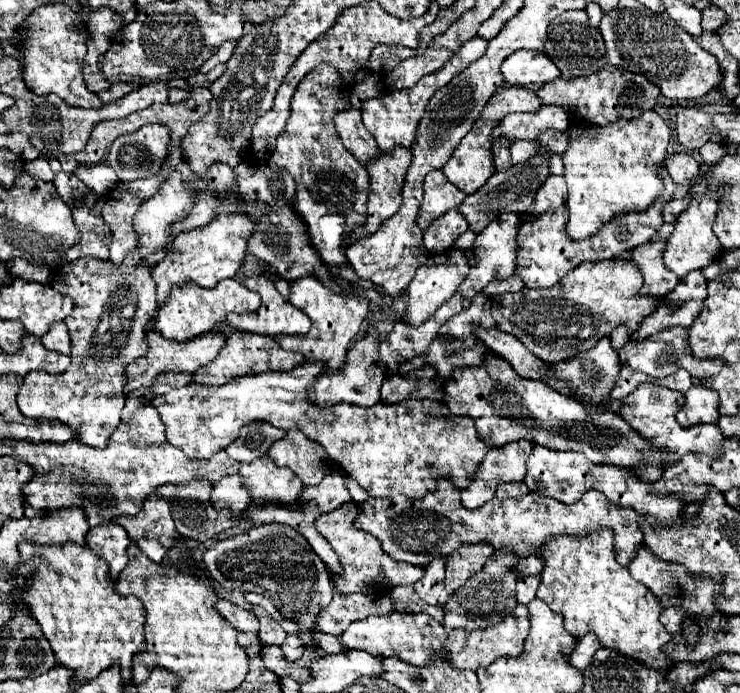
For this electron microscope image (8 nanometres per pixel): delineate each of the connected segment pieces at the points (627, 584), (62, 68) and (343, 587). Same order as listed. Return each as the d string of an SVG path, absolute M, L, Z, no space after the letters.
M593 531L579 539L561 535L545 545L541 559L547 565L541 573L537 597L565 617L565 629L573 637L583 637L593 631L603 647L639 659L641 665L661 671L663 675L669 671L673 661L663 653L663 645L669 643L671 635L659 623L663 609L659 607L657 611L659 603L653 591L635 581L629 569L615 561L613 531Z
M51 3L35 9L35 15L29 17L29 21L19 31L21 37L25 37L25 43L21 49L17 49L25 59L25 83L35 95L59 95L65 103L71 107L81 109L97 109L103 107L97 93L91 93L83 83L81 63L85 57L85 43L89 37L89 31L85 23L71 11L69 5L63 3Z
M353 501L341 505L339 509L325 513L317 519L317 529L319 533L329 541L337 557L341 559L343 565L343 575L331 575L333 585L343 593L363 593L363 595L377 595L381 589L389 589L395 585L413 585L423 577L423 567L401 563L395 559L389 559L385 551L381 549L381 543L377 539L353 525L357 517L357 505Z

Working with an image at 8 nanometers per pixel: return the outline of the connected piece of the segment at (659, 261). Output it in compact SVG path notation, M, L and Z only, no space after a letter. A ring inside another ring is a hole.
M651 241L643 243L631 253L631 259L639 265L641 275L645 279L641 287L641 295L667 295L679 283L677 275L669 271L663 263L665 241Z

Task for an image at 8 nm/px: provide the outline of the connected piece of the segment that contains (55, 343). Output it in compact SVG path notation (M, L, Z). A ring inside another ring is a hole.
M53 323L53 327L49 327L49 331L41 337L41 343L51 349L51 351L57 351L57 353L63 353L63 355L69 355L71 353L71 343L69 343L69 333L67 333L67 327L65 323Z

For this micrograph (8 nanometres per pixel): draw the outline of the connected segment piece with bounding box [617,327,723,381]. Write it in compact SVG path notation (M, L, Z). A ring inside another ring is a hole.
M671 327L671 329L659 331L657 335L645 337L645 339L633 339L631 337L631 341L625 343L617 351L617 355L619 355L619 365L629 365L629 367L633 367L633 369L637 369L649 377L655 377L655 379L673 375L675 367L681 367L681 369L687 369L693 379L705 381L707 377L715 375L723 367L723 363L719 359L697 359L697 357L693 357L693 353L689 351L687 331L683 327Z

